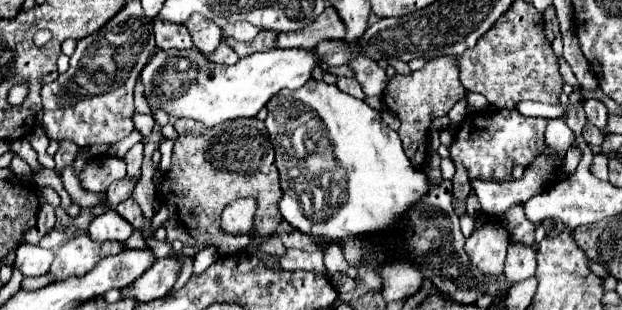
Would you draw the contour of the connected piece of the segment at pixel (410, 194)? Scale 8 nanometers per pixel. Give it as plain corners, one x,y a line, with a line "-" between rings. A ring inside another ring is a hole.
308,80
300,90
282,90
270,100
270,112
268,120
278,120
278,106
286,102
300,102
306,104
306,110
316,112
320,120
324,122
328,130
328,140
334,146
334,154
338,164
348,172
348,188
346,188
346,204
330,210
326,218
306,216
304,208
298,200
298,194
288,186
286,180
286,158
282,156
280,170
280,186
282,186
282,198
278,202
282,218
302,234
314,236
314,238
356,238
356,234
376,234
376,230
388,230
408,206
414,206
428,194
428,180
424,170
416,170
412,162
406,158
400,140
396,138
396,132
388,128
380,112
370,108
364,100
350,98
348,94
340,92
334,84

